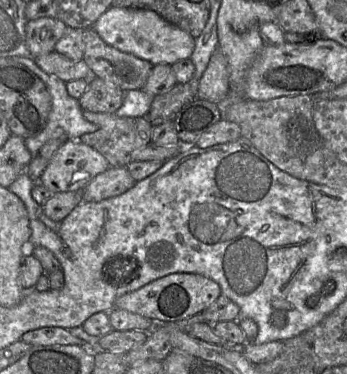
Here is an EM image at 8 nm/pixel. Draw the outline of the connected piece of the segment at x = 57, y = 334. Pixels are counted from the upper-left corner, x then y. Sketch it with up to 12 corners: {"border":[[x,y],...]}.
{"border":[[42,327],[24,333],[31,346],[78,345],[100,352],[62,327]]}

